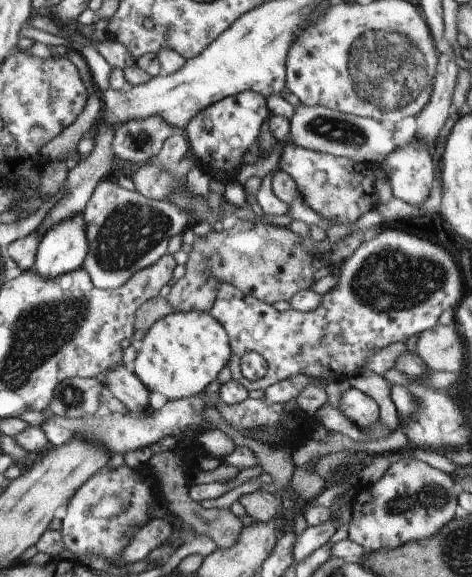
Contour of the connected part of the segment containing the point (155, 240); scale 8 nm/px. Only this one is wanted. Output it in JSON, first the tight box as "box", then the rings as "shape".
{"box":[81,178,188,291],"shape":[[[110,178],[98,181],[81,212],[88,240],[81,267],[88,272],[94,288],[108,291],[124,284],[134,272],[154,264],[167,252],[168,241],[174,235],[182,235],[188,224],[186,212],[167,199],[144,198],[140,192],[127,190]]]}

